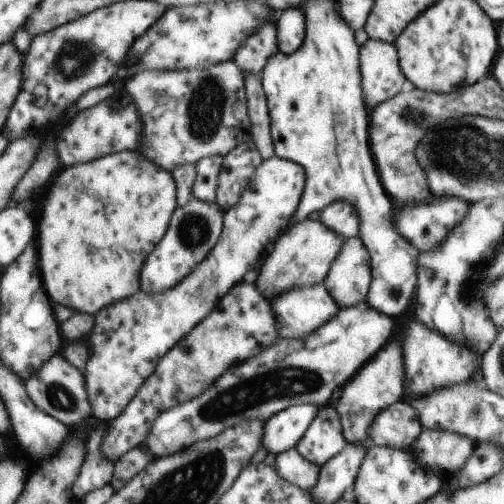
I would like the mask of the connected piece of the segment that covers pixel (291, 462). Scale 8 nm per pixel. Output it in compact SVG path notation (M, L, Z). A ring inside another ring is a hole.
M296 447L280 453L273 466L276 472L290 484L305 491L311 491L318 480L320 467L308 462Z

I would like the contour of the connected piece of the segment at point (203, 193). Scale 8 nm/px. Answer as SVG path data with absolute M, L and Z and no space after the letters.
M211 156L200 159L196 165L196 176L192 185L193 197L202 202L214 203L219 172L223 156Z

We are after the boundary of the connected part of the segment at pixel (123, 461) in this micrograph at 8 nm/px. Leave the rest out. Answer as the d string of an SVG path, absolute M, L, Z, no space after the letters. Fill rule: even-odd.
M144 447L133 448L115 462L113 475L109 482L110 486L114 491L120 490L154 460L156 460L155 456Z

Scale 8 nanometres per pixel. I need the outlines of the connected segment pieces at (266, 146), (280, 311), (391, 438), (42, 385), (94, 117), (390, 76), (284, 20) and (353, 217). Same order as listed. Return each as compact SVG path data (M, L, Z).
M248 73L244 75L244 82L251 122L251 140L257 146L263 160L266 160L275 155L275 148L271 137L271 118L266 106L266 96L262 90L261 75Z
M323 283L292 289L272 300L276 326L282 338L306 338L340 309Z
M400 400L385 408L372 422L371 444L391 449L408 449L423 431L417 410Z
M60 353L52 356L52 360L44 361L40 370L35 375L29 376L24 383L32 402L58 422L66 424L68 428L80 424L82 420L93 414L88 394L86 394L85 376L82 376L80 371Z
M122 88L106 100L80 111L62 132L55 133L55 141L62 164L72 166L96 160L98 156L106 156L110 152L136 150L140 146L142 131L143 126L133 98Z
M368 40L360 48L360 72L368 110L374 110L380 102L396 96L406 82L396 48L378 40Z
M288 8L282 12L275 24L278 28L278 48L282 52L294 52L302 46L306 36L306 20L298 8Z
M338 201L321 211L321 220L344 240L359 234L359 218L351 204Z

